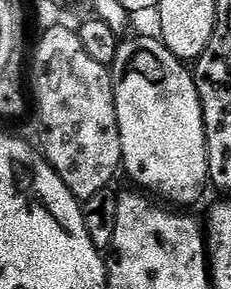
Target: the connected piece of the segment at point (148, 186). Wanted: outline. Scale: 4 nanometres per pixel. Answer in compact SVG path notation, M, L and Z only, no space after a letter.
M157 42L144 44L131 57L116 87L122 163L143 192L163 195L167 204L194 209L190 207L196 206L211 186L202 101L191 68L174 56L165 42Z

